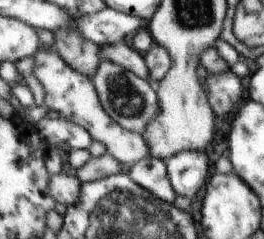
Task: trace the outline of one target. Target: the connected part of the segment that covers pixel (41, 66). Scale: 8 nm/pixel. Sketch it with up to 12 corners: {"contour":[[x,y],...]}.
{"contour":[[55,49],[37,52],[35,75],[50,112],[84,127],[124,164],[152,156],[143,135],[101,105],[91,76]]}

